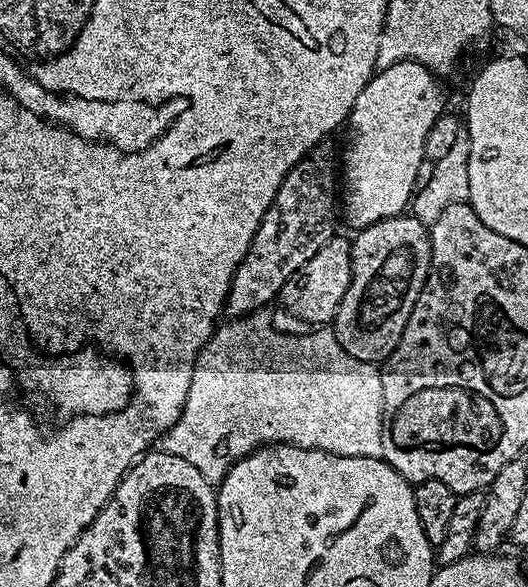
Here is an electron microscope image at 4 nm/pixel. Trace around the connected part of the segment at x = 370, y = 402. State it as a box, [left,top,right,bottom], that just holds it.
[160,313,382,484]

